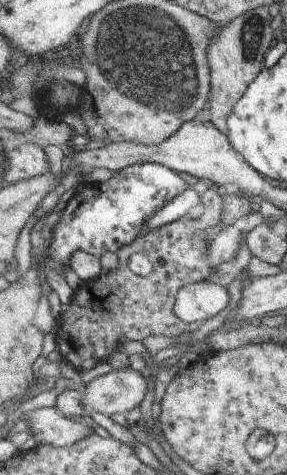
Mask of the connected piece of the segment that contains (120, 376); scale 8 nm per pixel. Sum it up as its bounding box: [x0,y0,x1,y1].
[83,367,150,416]

